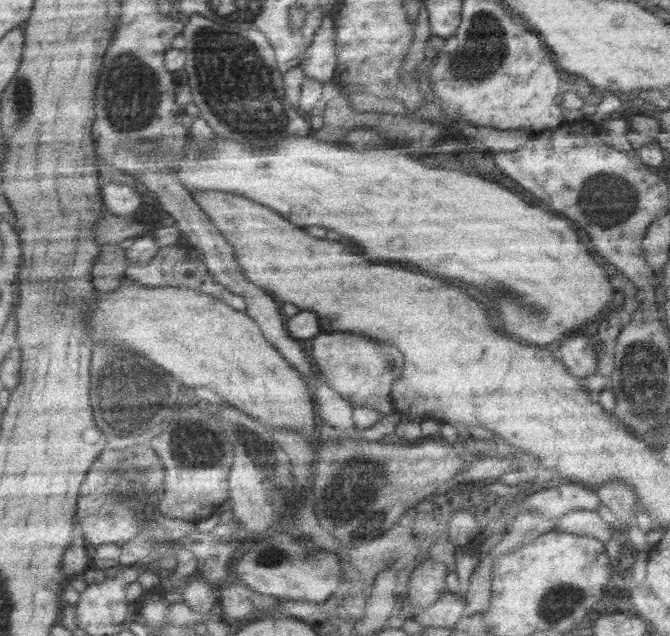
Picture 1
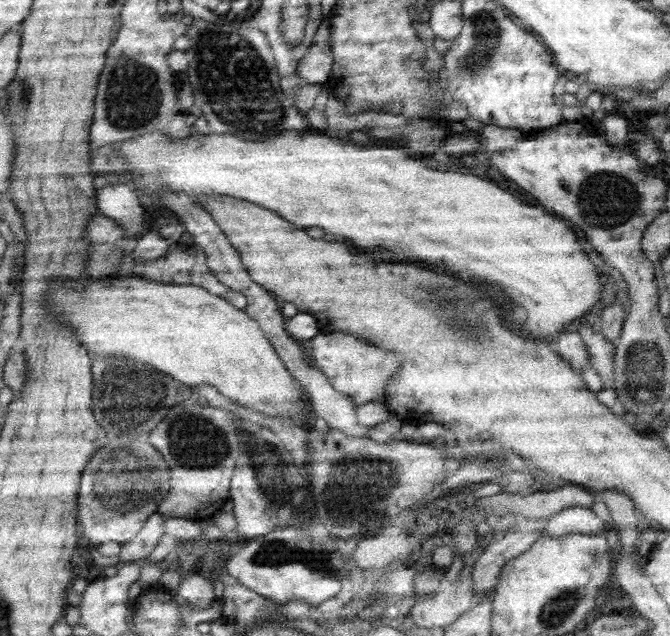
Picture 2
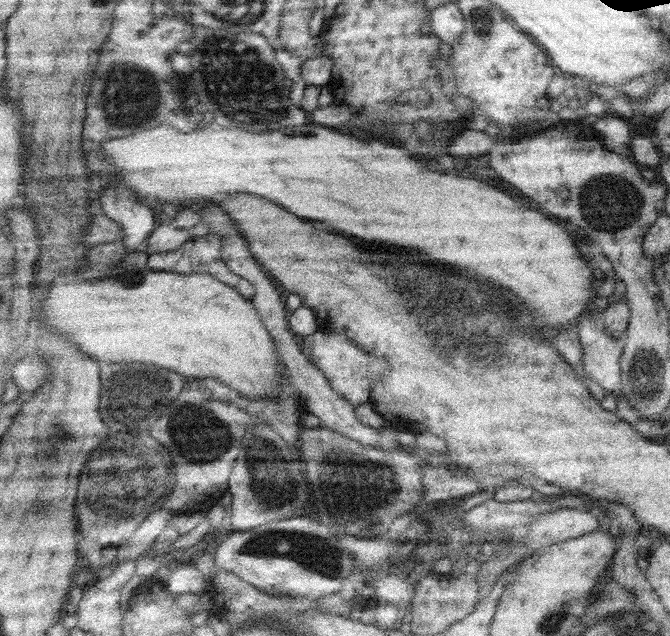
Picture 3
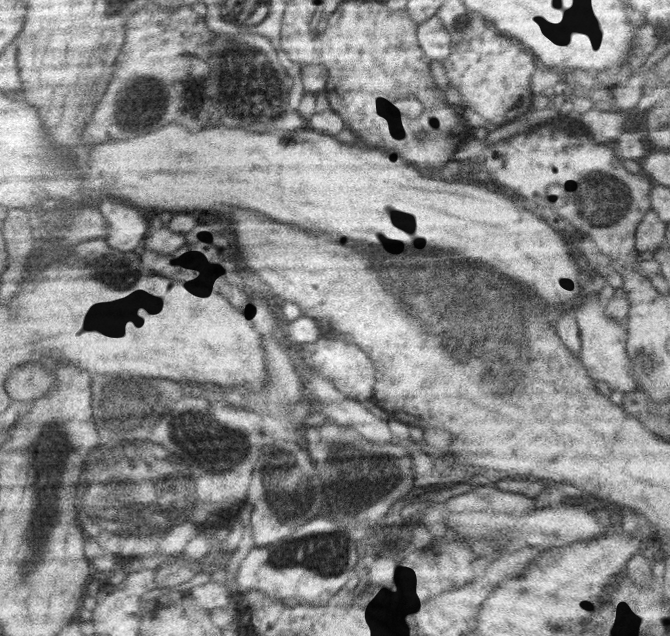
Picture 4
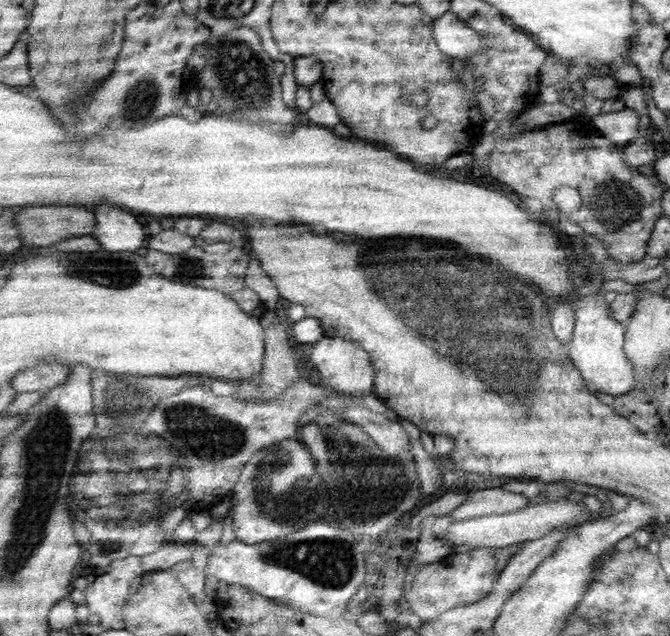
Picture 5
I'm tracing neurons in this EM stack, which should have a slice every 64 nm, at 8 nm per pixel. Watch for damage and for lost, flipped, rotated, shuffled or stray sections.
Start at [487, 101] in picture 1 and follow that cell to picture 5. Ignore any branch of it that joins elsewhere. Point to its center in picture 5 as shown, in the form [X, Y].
[511, 69]

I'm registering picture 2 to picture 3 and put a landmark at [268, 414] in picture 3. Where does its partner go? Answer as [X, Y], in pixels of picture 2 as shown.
[269, 418]

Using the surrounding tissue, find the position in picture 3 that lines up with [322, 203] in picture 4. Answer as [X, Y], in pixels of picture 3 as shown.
[325, 193]

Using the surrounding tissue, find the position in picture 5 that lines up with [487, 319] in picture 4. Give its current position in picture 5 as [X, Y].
[481, 315]

